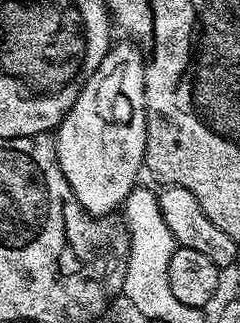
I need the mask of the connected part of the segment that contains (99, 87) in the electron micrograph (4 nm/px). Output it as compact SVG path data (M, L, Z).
M131 41L113 45L108 55L98 64L90 80L82 88L78 100L70 108L67 116L60 121L54 131L58 164L82 208L93 216L103 216L119 211L126 196L138 185L136 178L142 174L144 149L146 148L146 92L144 91L144 64L146 58Z

